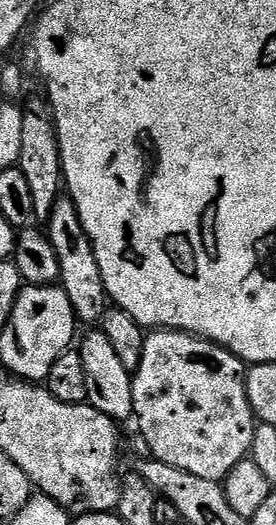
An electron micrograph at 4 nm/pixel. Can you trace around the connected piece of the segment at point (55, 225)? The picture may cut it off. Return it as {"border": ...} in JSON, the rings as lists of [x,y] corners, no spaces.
{"border":[[[60,195],[51,212],[51,218],[45,223],[47,238],[53,243],[53,251],[57,251],[59,264],[58,284],[69,295],[69,303],[73,303],[76,322],[83,321],[87,327],[100,324],[109,308],[107,288],[101,279],[101,267],[97,267],[97,255],[93,251],[93,243],[81,223],[81,215],[72,203],[70,196]]]}

